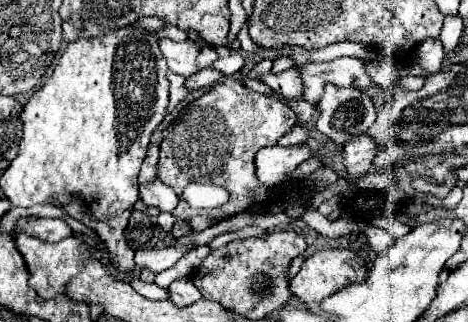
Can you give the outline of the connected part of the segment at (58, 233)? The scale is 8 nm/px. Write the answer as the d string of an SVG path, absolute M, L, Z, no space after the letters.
M39 219L39 221L19 221L21 227L27 229L27 233L35 233L35 237L55 243L69 235L73 235L71 227L63 219Z

